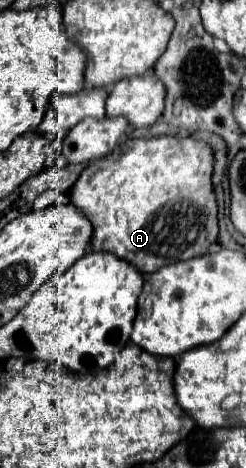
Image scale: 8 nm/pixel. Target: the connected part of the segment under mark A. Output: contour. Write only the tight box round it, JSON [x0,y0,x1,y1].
[70,137,216,275]

